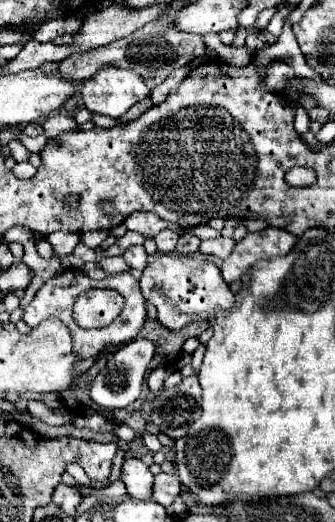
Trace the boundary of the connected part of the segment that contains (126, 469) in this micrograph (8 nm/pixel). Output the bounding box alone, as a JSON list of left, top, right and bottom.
[120,458,154,500]

